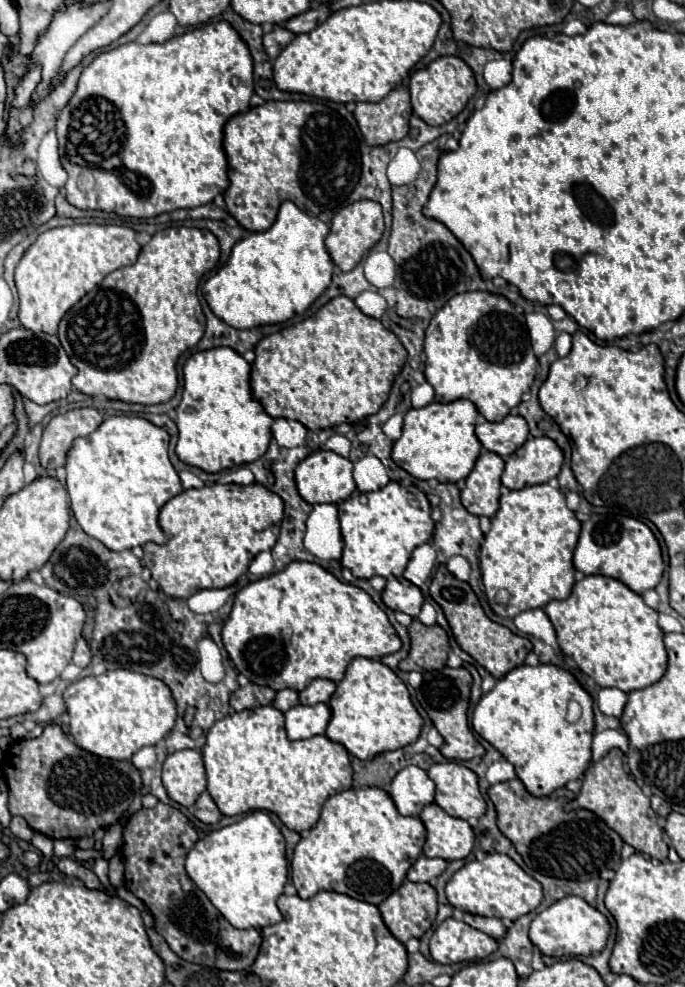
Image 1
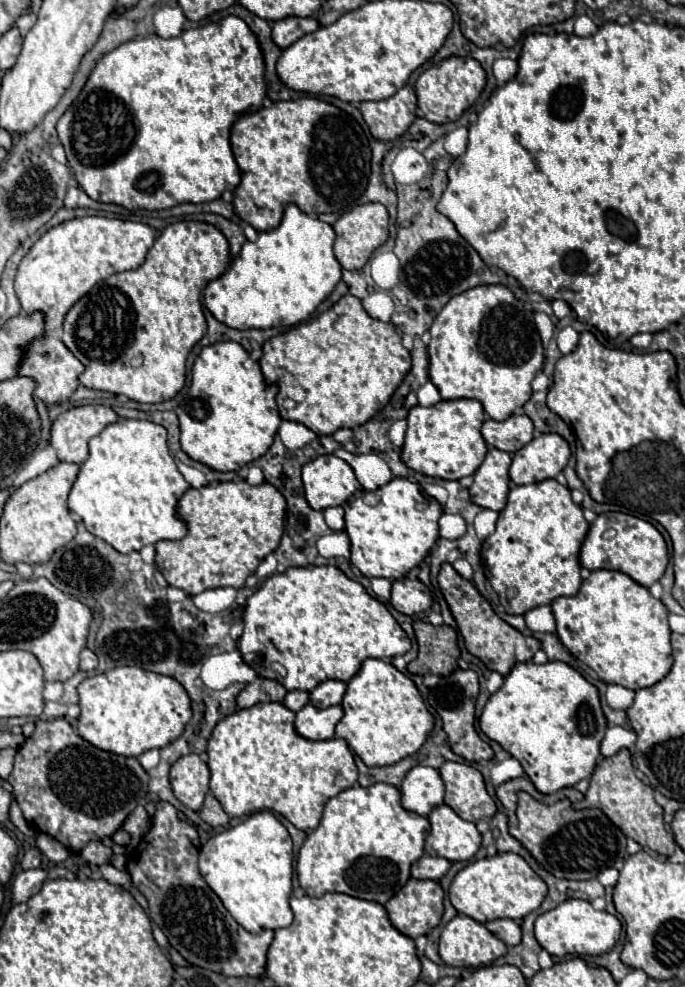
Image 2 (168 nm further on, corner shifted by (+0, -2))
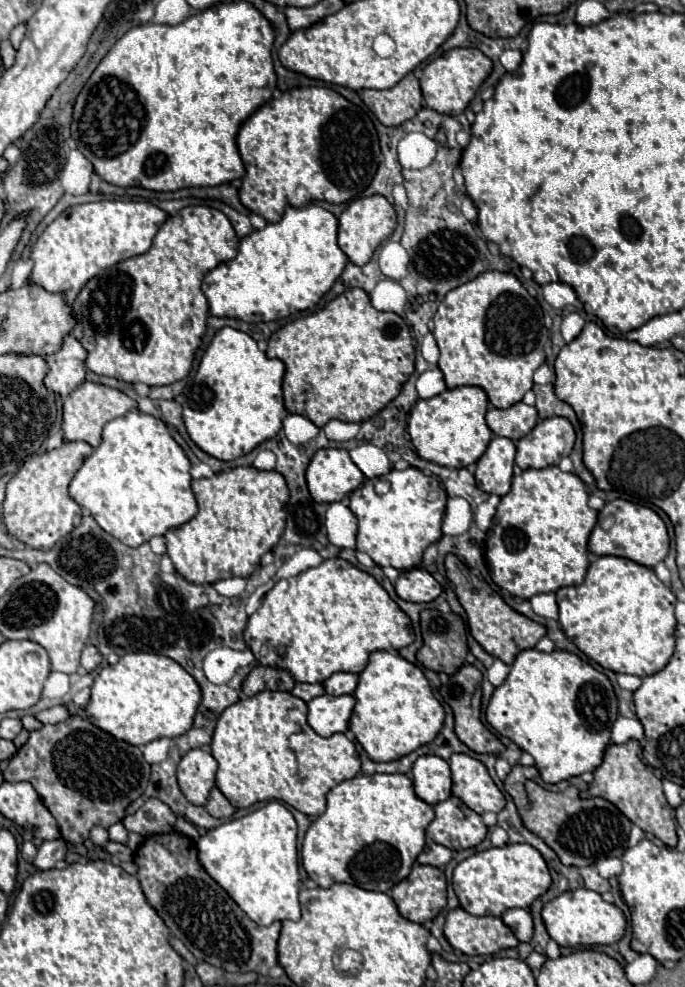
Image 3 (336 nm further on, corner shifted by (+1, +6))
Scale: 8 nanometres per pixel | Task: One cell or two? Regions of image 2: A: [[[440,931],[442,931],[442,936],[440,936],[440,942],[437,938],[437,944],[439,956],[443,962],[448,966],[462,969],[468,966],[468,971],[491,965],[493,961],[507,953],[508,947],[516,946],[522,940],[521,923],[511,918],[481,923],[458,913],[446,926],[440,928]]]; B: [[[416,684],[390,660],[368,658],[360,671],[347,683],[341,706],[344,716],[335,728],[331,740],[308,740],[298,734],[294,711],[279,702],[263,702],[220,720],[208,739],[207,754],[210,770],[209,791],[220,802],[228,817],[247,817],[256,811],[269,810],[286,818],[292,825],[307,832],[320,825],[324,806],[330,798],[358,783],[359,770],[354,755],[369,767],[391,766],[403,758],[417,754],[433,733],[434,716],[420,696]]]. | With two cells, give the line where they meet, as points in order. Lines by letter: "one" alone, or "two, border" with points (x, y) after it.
A: two, border (483, 925), (496, 936), (509, 946)
B: two, border (335, 737), (340, 737), (355, 753)

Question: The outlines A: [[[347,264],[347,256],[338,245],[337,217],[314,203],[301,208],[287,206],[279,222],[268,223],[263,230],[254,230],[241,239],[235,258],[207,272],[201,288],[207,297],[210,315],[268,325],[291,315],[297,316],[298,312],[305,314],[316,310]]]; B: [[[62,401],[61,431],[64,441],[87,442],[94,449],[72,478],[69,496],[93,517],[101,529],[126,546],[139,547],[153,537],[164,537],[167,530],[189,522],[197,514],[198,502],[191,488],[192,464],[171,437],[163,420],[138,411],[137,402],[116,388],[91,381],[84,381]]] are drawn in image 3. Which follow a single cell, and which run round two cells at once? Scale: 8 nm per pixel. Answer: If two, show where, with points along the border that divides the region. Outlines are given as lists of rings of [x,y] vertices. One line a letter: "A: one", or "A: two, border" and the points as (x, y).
A: one
B: two, border (137, 410), (129, 410), (111, 419), (102, 428), (100, 442), (93, 448)

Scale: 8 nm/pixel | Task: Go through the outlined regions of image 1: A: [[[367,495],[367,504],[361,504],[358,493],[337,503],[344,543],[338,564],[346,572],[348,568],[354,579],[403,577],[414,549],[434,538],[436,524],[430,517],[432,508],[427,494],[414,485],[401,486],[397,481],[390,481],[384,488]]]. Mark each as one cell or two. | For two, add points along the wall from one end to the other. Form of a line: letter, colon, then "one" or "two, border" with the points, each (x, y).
A: one

